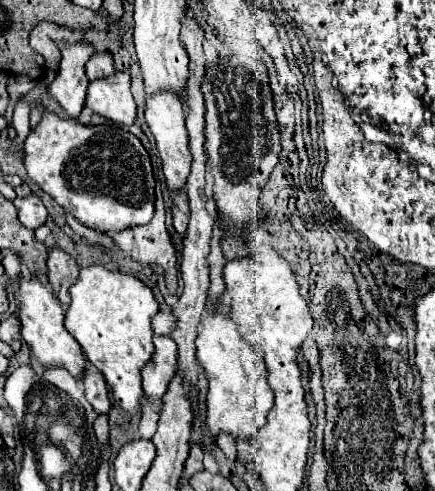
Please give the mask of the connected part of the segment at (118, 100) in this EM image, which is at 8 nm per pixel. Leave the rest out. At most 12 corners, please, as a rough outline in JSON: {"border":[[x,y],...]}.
{"border":[[127,72],[93,80],[85,106],[131,126],[137,106]]}

